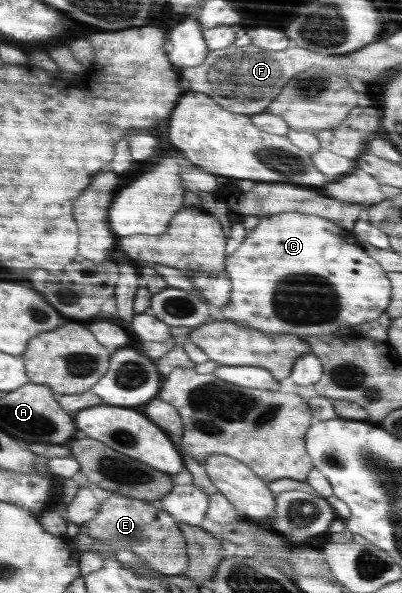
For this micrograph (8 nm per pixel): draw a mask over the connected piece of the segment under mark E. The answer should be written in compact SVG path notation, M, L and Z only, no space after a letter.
M112 492L93 518L83 519L79 528L87 535L117 550L133 551L141 561L164 575L182 575L187 571L186 543L178 523L164 511L146 501Z

